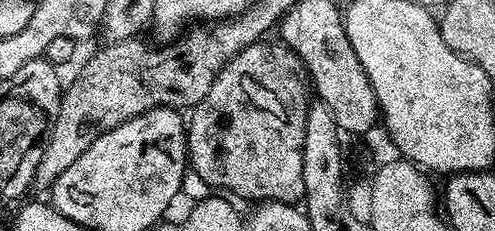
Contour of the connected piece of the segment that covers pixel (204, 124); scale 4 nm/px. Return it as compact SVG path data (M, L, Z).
M265 43L252 44L246 46L240 53L234 55L233 58L225 63L221 68L220 73L213 80L213 85L200 102L191 110L190 120L186 125L186 136L188 138L188 161L190 162L190 169L196 177L199 178L205 186L211 187L213 190L223 191L225 194L233 195L237 193L240 197L260 197L256 199L263 199L264 201L286 201L289 203L296 203L305 196L306 182L304 179L304 172L302 171L302 151L304 150L304 136L306 135L306 115L308 114L308 106L310 98L304 91L306 83L300 79L302 77L302 69L298 64L298 57L293 50L287 47L275 49L272 45L264 45Z

